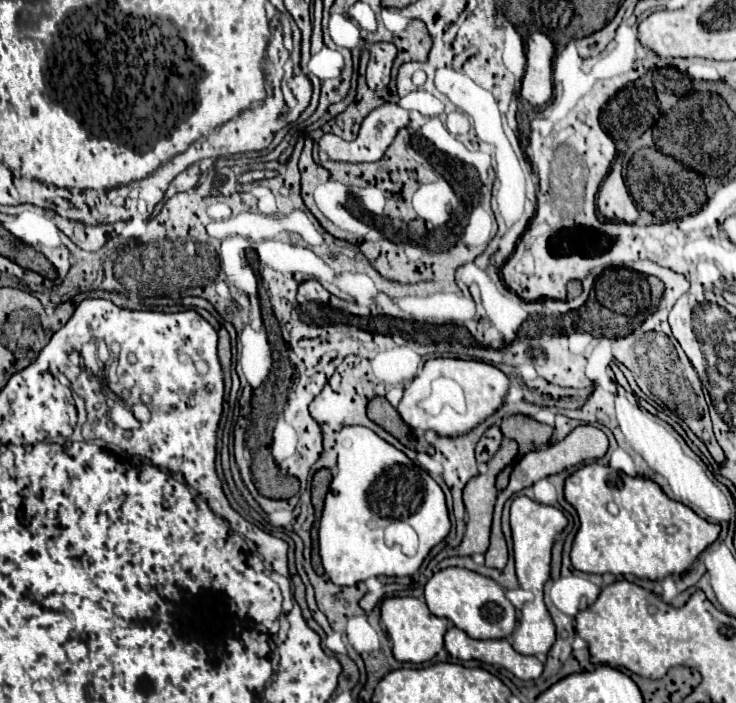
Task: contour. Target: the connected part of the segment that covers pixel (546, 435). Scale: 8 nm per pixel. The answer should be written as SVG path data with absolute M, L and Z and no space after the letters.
M516 414L502 422L502 434L510 440L516 440L520 446L520 454L526 454L530 450L536 450L536 448L548 444L554 430L528 416Z

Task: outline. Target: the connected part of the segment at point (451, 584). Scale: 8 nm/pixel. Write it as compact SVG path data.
M444 568L436 572L424 588L426 604L434 616L442 616L454 622L474 640L508 638L516 628L516 608L506 598L504 588L492 578L476 574L466 568Z

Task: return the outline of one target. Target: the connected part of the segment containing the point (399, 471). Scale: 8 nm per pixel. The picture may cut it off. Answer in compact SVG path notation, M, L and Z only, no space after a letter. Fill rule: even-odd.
M364 426L342 428L336 440L336 452L338 452L338 474L334 476L330 484L330 492L326 494L324 512L322 512L322 520L318 528L319 553L322 556L322 564L326 568L328 578L340 586L352 586L372 576L412 576L416 574L424 558L430 554L430 550L436 544L440 544L452 528L442 488L434 482L434 478L426 470L416 466L404 452L390 446L370 428L364 428ZM394 520L404 520L416 530L420 538L416 556L402 554L398 546L386 546L382 538L384 528Z

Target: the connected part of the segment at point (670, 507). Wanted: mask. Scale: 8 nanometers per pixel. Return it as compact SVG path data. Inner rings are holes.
M598 462L576 470L566 480L564 496L580 516L580 530L570 558L576 570L590 574L610 572L614 576L634 574L638 578L662 580L668 574L686 572L720 534L718 524L710 524L688 506L670 500L656 482L642 476L626 476ZM608 502L618 504L620 512L610 514ZM668 526L676 526L676 532L668 534Z

